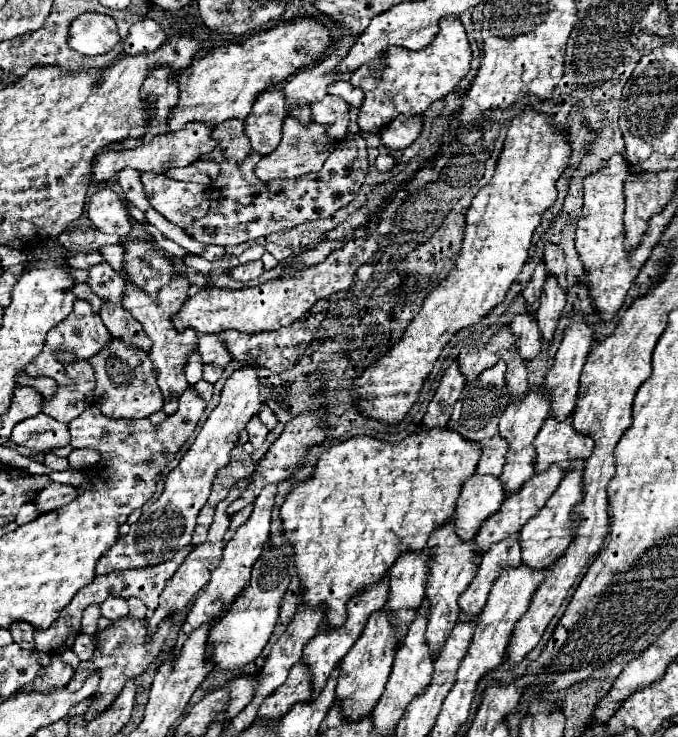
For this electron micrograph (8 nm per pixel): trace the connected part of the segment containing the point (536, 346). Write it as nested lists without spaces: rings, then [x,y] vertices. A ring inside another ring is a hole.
[[[529,313],[517,315],[515,321],[511,323],[511,331],[515,337],[515,347],[519,355],[523,357],[523,361],[535,359],[541,351],[541,337],[539,337],[539,327],[533,315]]]

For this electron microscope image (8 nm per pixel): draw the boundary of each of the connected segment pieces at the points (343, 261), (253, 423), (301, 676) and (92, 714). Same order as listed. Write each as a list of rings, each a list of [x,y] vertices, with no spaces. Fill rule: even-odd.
[[[399,189],[395,193],[395,199],[385,201],[383,211],[381,211],[381,221],[379,221],[377,229],[371,229],[371,225],[367,225],[365,227],[367,229],[365,237],[351,239],[343,249],[331,253],[327,257],[327,261],[323,261],[321,265],[315,265],[315,267],[305,269],[305,271],[285,273],[283,277],[279,277],[275,281],[267,281],[259,287],[237,289],[237,291],[209,287],[207,291],[195,293],[193,297],[189,297],[185,301],[181,311],[173,317],[173,327],[177,331],[185,331],[187,327],[191,327],[197,333],[221,333],[221,331],[227,331],[227,329],[235,329],[235,331],[251,335],[251,333],[275,331],[279,327],[291,325],[293,321],[303,317],[319,299],[325,299],[325,297],[329,297],[337,291],[343,291],[343,289],[351,287],[357,267],[361,267],[363,263],[369,261],[369,257],[377,251],[383,235],[387,231],[391,231],[391,227],[395,225],[393,217],[395,217],[397,207],[403,203],[403,199],[405,199],[405,191]],[[365,241],[367,241],[367,247],[361,247]]]
[[[255,415],[255,417],[247,423],[247,433],[249,433],[249,443],[257,449],[257,447],[261,447],[261,443],[265,441],[269,429],[267,429],[267,427],[259,421],[259,417]]]
[[[297,663],[285,685],[281,685],[263,705],[259,707],[259,717],[283,717],[295,703],[303,703],[311,699],[311,679],[309,679],[309,667],[303,663]]]
[[[125,617],[121,621],[113,621],[113,627],[105,629],[105,631],[99,631],[101,635],[99,635],[99,641],[97,641],[97,649],[93,653],[93,659],[89,659],[87,663],[81,663],[75,669],[75,675],[71,677],[71,681],[67,683],[69,691],[77,691],[77,689],[81,689],[83,681],[87,679],[87,675],[91,671],[99,671],[99,679],[101,679],[99,681],[99,689],[93,695],[93,703],[85,711],[85,721],[95,719],[97,713],[109,709],[111,703],[115,701],[115,697],[119,695],[119,691],[123,691],[125,683],[129,679],[135,679],[135,677],[139,677],[141,673],[147,671],[147,667],[161,653],[169,631],[171,631],[171,621],[163,621],[157,627],[157,631],[151,637],[147,637],[147,621],[145,619],[133,619],[133,617]]]

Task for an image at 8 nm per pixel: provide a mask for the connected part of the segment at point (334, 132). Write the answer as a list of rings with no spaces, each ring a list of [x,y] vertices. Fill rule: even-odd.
[[[325,95],[323,101],[311,103],[311,111],[313,111],[311,119],[315,123],[331,125],[331,129],[327,131],[329,137],[343,139],[347,135],[347,127],[349,127],[349,105],[341,97]]]

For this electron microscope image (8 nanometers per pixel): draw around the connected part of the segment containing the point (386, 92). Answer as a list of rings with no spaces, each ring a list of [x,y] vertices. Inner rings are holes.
[[[449,15],[441,21],[441,31],[425,49],[407,51],[403,47],[391,47],[387,49],[387,53],[383,53],[383,59],[387,61],[387,65],[383,65],[383,73],[379,77],[375,77],[365,65],[351,75],[351,83],[361,87],[365,93],[357,123],[361,131],[375,135],[397,115],[423,113],[433,101],[449,95],[469,71],[471,49],[463,23],[459,21],[459,17]]]

